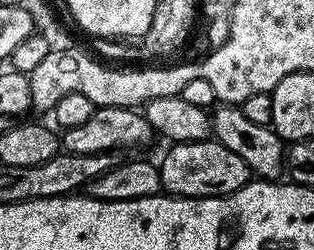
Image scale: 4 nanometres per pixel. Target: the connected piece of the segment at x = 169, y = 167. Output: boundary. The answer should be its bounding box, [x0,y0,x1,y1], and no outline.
[159,137,251,199]

